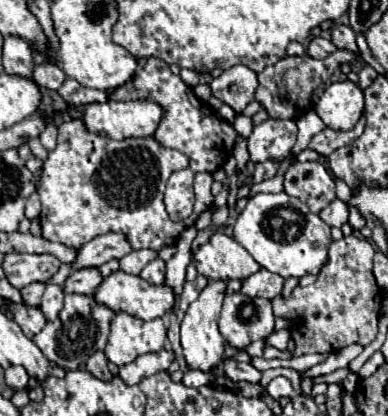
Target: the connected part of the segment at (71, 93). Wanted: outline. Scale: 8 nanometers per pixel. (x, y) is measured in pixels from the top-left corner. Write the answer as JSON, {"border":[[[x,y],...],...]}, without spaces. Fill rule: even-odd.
{"border":[[[67,78],[58,94],[69,104],[82,105],[82,104],[91,104],[94,102],[104,103],[104,100],[108,100],[108,94],[110,90],[102,92],[102,90],[89,89],[83,86],[80,86],[76,80]]]}

